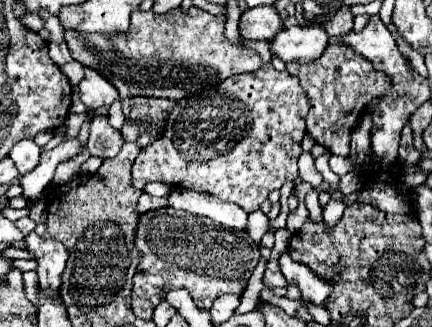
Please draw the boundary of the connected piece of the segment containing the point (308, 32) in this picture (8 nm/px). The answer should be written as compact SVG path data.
M292 25L282 29L268 45L272 57L278 57L284 63L310 63L324 53L328 35L322 25Z

